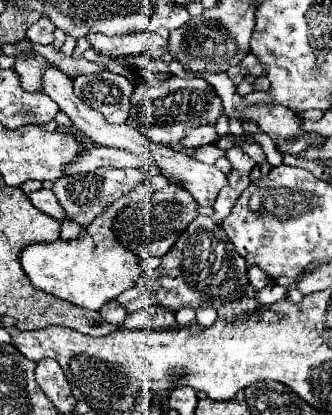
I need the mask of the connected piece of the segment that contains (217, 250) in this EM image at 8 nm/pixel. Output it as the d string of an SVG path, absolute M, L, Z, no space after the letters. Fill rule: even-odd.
M197 216L189 228L179 236L173 248L161 258L161 266L155 270L153 290L155 304L171 308L173 312L189 306L189 308L219 308L219 304L227 304L245 296L247 280L247 262L235 252L227 234L221 226L213 224L211 218Z

